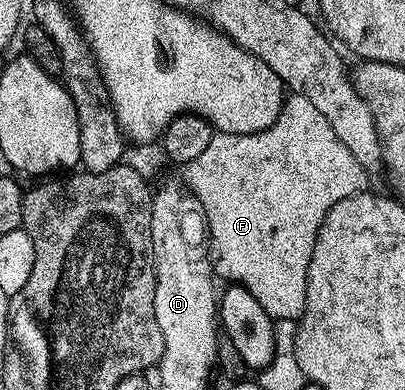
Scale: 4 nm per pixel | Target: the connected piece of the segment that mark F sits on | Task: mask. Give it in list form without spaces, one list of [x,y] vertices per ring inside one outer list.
[[[298,93],[286,96],[279,119],[275,119],[275,123],[269,129],[264,129],[261,133],[214,132],[213,136],[217,141],[211,139],[211,144],[200,153],[199,159],[195,159],[187,167],[188,188],[193,190],[200,212],[205,212],[205,221],[209,224],[209,237],[213,240],[213,257],[219,264],[229,265],[229,273],[233,279],[243,283],[245,289],[251,291],[255,299],[259,299],[259,307],[263,307],[263,311],[267,311],[269,317],[280,321],[298,322],[305,314],[307,271],[311,267],[311,255],[315,251],[315,239],[319,235],[321,225],[328,219],[329,212],[337,203],[357,193],[366,192],[368,185],[365,184],[368,183],[370,174],[359,163],[359,159],[355,159],[355,155],[351,155],[347,147],[343,147],[339,135],[331,131],[331,123],[327,123],[327,118],[312,105],[311,99],[303,99],[303,95]]]

